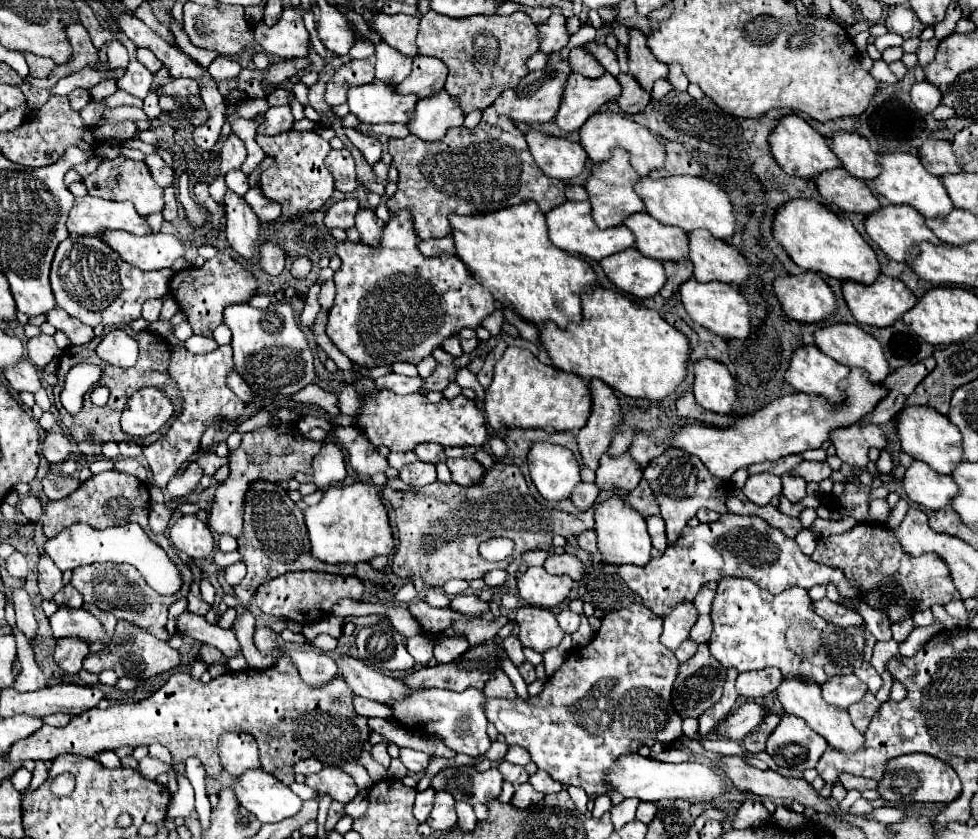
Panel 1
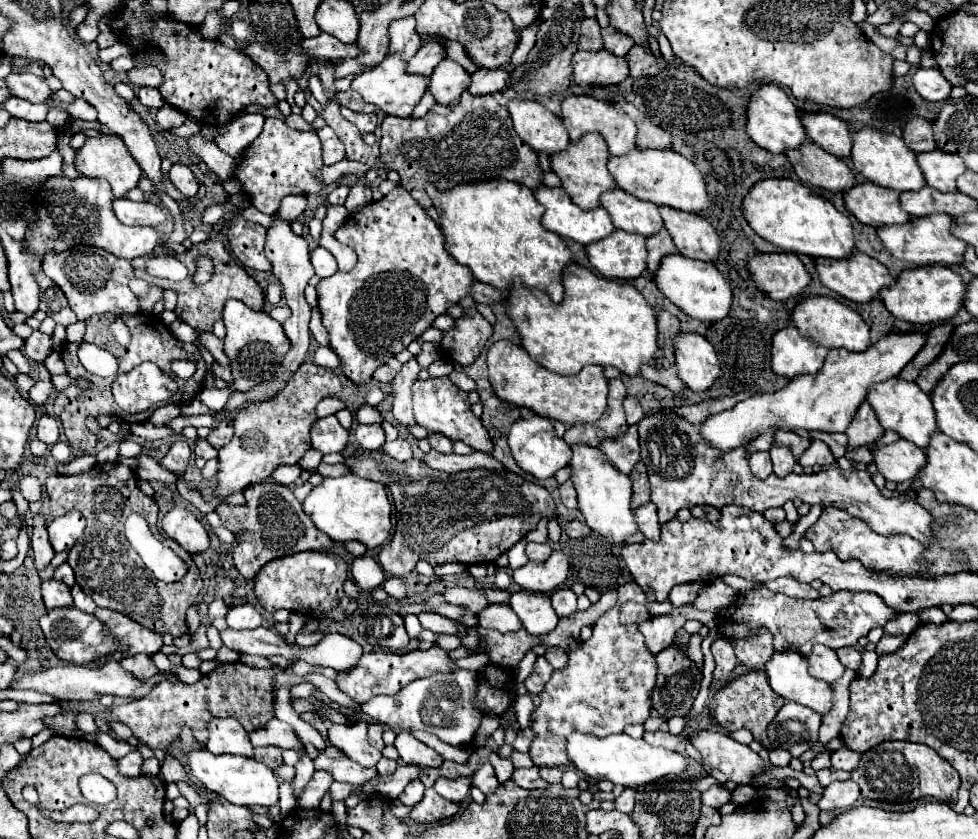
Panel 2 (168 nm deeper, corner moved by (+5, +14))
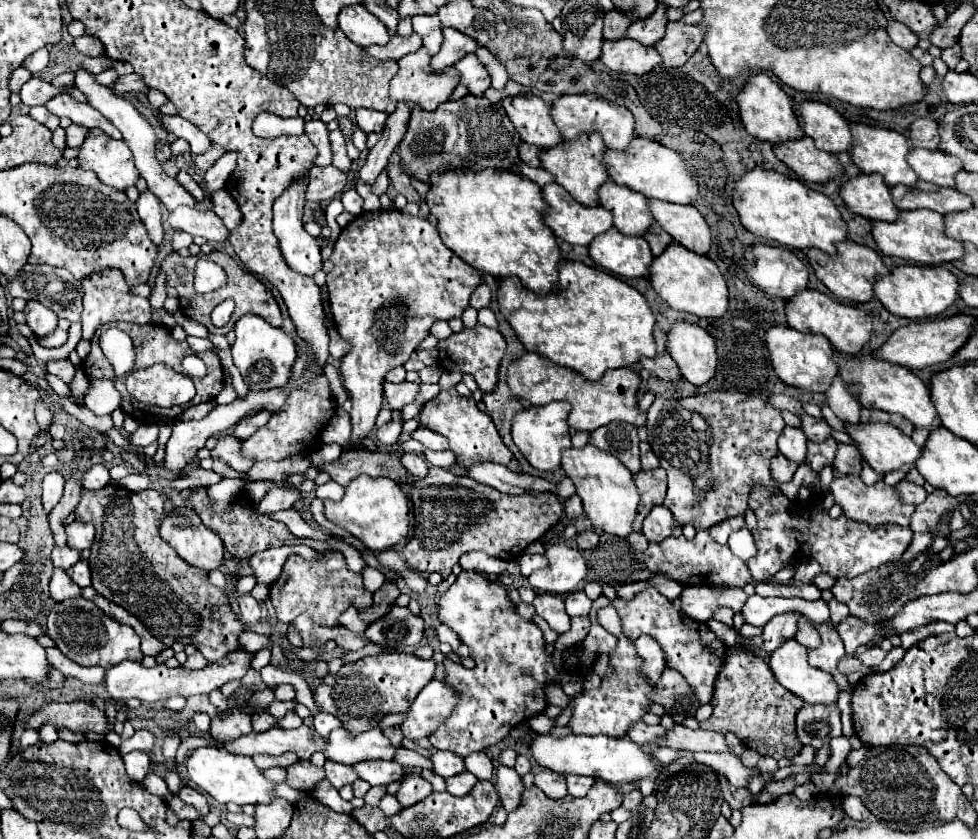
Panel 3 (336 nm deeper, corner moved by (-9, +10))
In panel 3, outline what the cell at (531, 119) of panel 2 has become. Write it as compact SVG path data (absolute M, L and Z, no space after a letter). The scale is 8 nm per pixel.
M532 93L506 97L502 107L526 143L540 149L552 149L564 141L560 129L554 127L550 105L546 105L540 97Z

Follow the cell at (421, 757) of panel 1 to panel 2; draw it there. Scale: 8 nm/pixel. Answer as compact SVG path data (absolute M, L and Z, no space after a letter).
M400 731L396 735L394 747L400 753L400 759L408 765L418 765L418 767L432 767L438 769L444 761L442 755L438 755L434 749L430 749L428 745L424 745L422 741L418 741L410 731Z

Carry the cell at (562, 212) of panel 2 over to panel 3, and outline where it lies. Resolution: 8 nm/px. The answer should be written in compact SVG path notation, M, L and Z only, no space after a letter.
M556 183L542 187L542 197L550 205L544 217L546 225L556 237L572 245L590 245L590 241L606 233L614 223L610 211L598 207L584 207L566 189Z

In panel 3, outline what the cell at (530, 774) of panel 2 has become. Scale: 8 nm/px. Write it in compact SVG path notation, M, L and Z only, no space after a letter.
M542 769L534 775L534 785L538 789L542 789L552 799L562 799L568 795L566 781L564 781L562 773L550 773L548 769Z

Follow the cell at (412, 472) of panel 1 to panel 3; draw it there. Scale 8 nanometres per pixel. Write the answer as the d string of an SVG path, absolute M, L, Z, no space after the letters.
M482 461L480 465L472 465L470 469L466 469L466 475L478 483L486 483L502 493L512 493L512 495L552 491L560 495L562 499L568 499L574 493L574 483L568 477L556 485L540 477L532 477L526 473L514 473L512 469L506 469L506 465L498 465L492 461Z

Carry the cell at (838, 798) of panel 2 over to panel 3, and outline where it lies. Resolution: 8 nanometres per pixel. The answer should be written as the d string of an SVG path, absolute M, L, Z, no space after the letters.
M842 797L842 805L844 813L854 821L864 821L870 817L870 811L862 805L862 801L858 801L858 797Z

